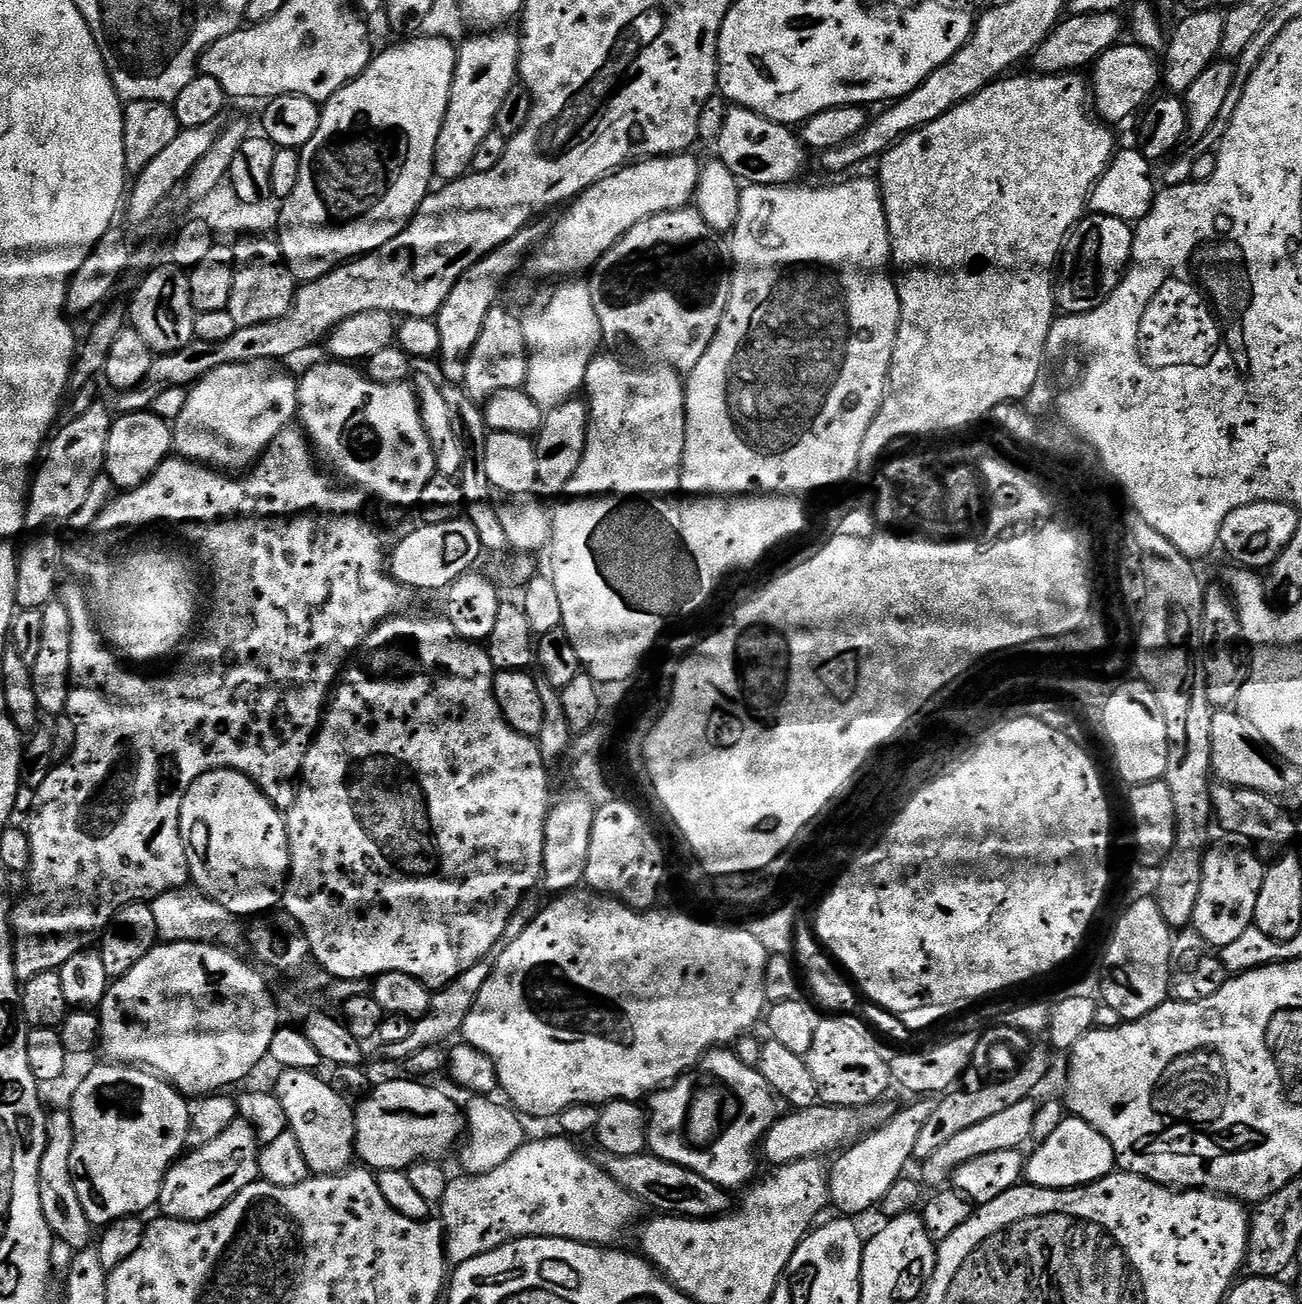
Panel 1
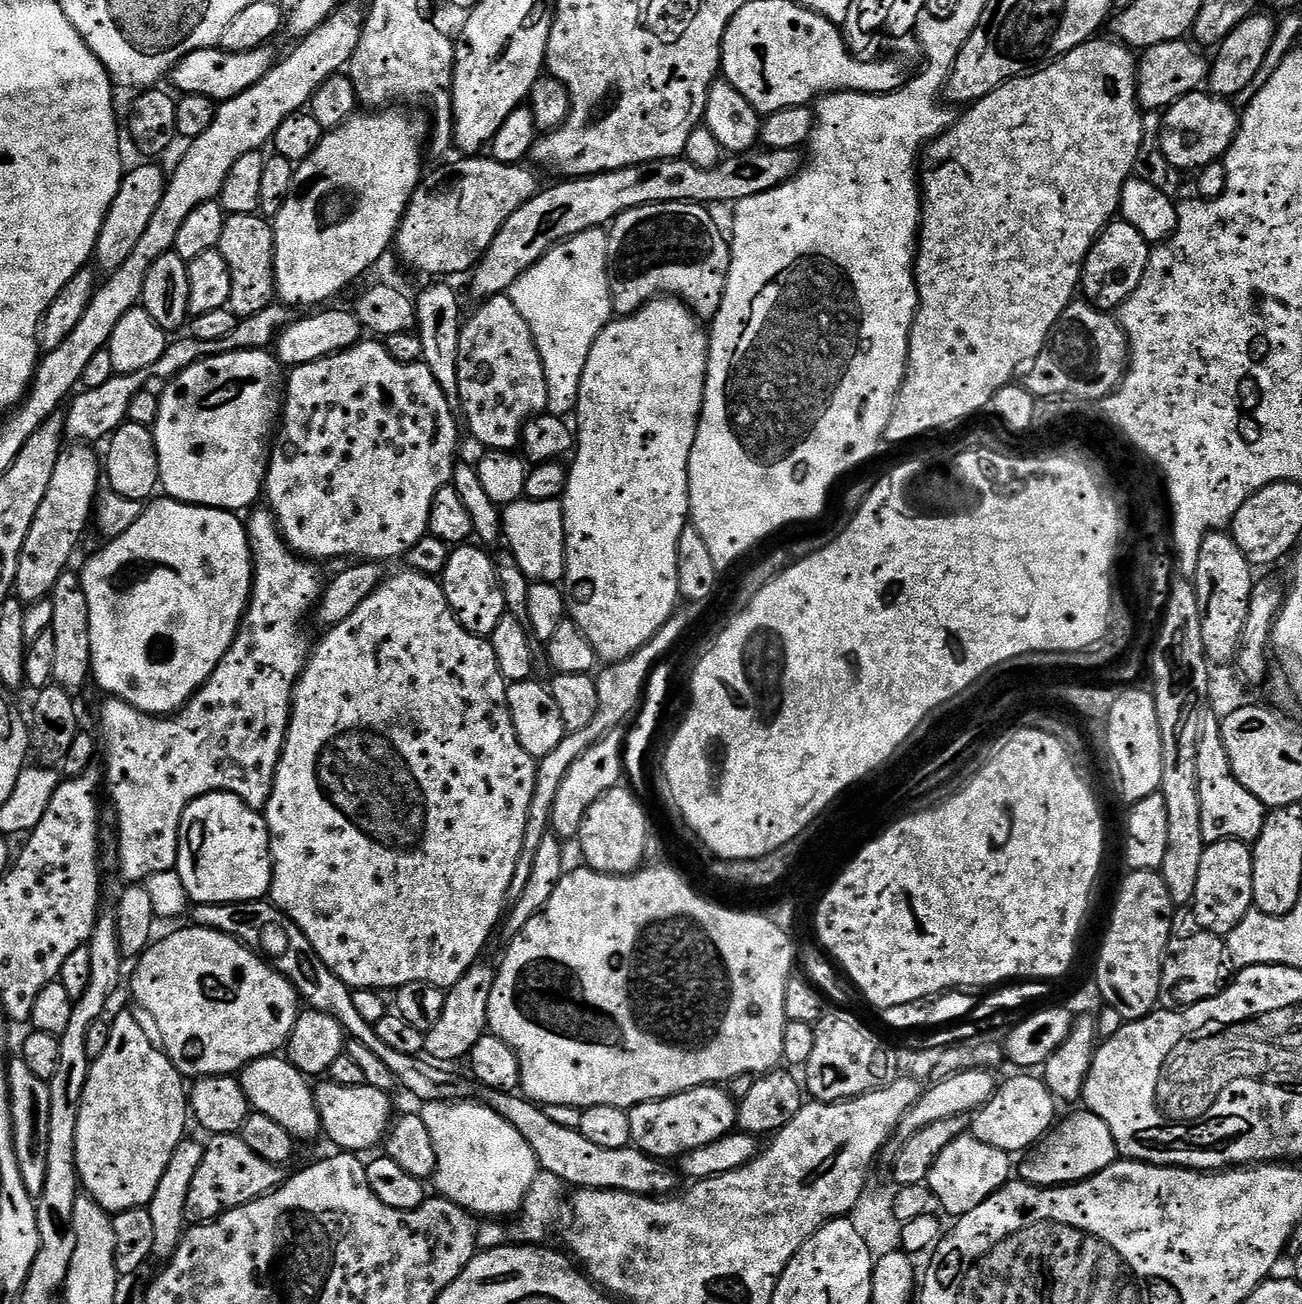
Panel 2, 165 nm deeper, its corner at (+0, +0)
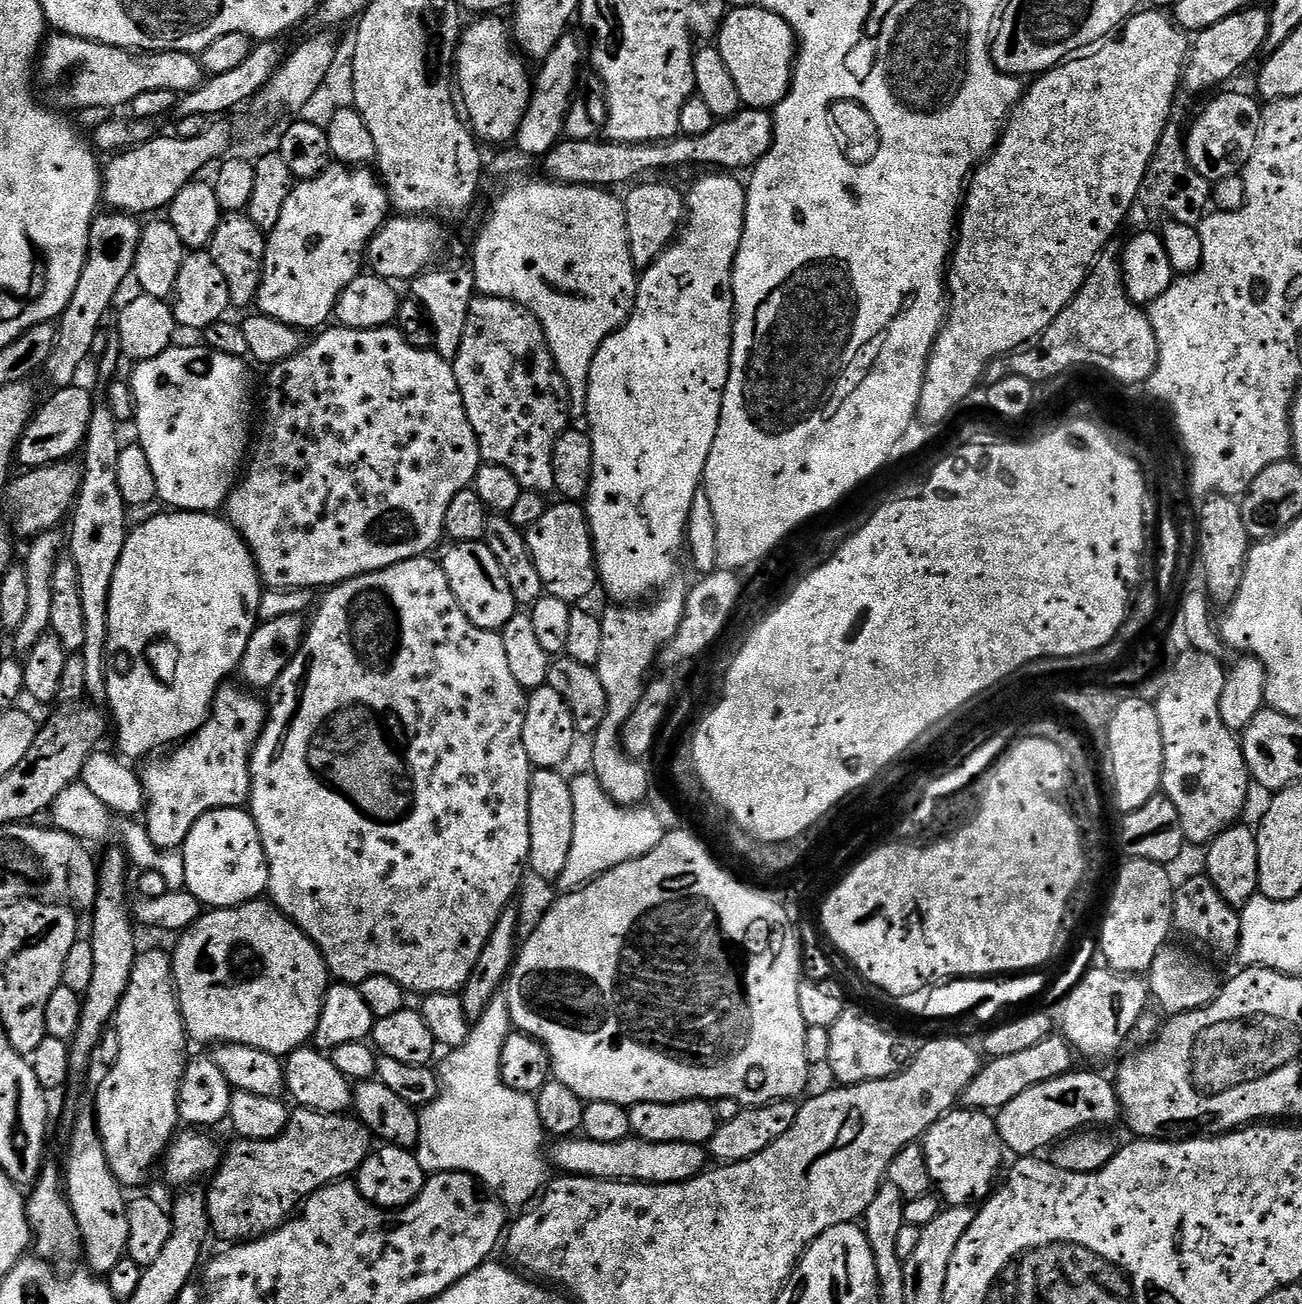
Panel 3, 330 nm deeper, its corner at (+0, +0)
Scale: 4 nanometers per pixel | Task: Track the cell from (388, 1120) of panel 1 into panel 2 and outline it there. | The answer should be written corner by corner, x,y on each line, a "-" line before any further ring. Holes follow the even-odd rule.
331,1082
320,1083
317,1083
314,1088
320,1127
323,1135
325,1137
328,1135
337,1144
335,1146
337,1149
353,1154
364,1154
367,1148
374,1147
376,1143
377,1147
385,1139
394,1120
393,1097
389,1093
374,1090
365,1083
358,1086
342,1086

